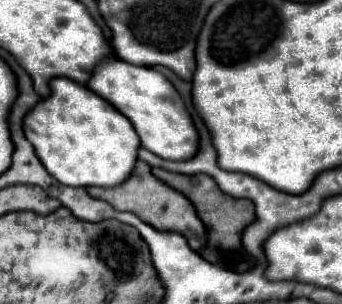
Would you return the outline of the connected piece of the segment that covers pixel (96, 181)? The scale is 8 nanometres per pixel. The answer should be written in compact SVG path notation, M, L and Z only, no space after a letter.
M56 78L50 84L50 98L40 100L24 116L22 128L44 168L66 186L118 186L136 162L140 138L126 116L110 102L92 94L86 86Z

